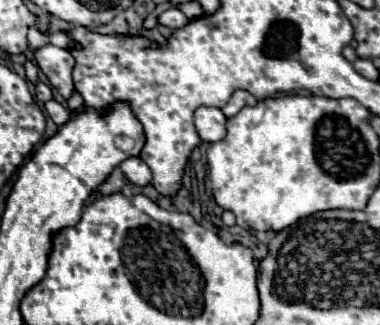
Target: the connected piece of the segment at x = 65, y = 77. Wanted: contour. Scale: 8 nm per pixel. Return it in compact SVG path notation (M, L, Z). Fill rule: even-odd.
M45 45L33 51L35 65L47 75L51 87L55 87L65 99L73 93L73 55L67 49Z

